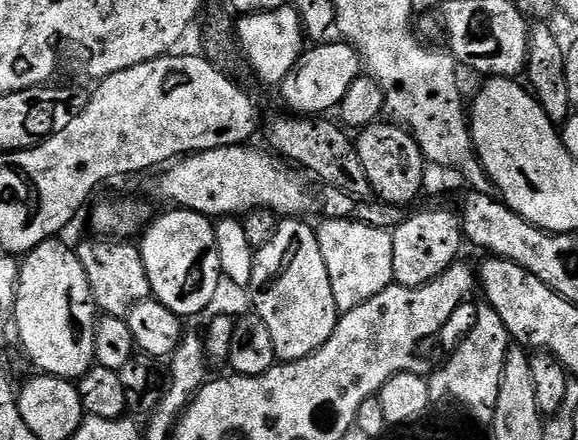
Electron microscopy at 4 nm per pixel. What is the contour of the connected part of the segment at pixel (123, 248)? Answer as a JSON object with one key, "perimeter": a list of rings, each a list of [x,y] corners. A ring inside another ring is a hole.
{"perimeter":[[[92,237],[89,243],[77,246],[75,252],[82,261],[82,269],[86,269],[92,296],[103,314],[122,319],[129,315],[136,305],[153,298],[150,277],[140,256],[140,248],[135,242],[121,241],[116,237]]]}

